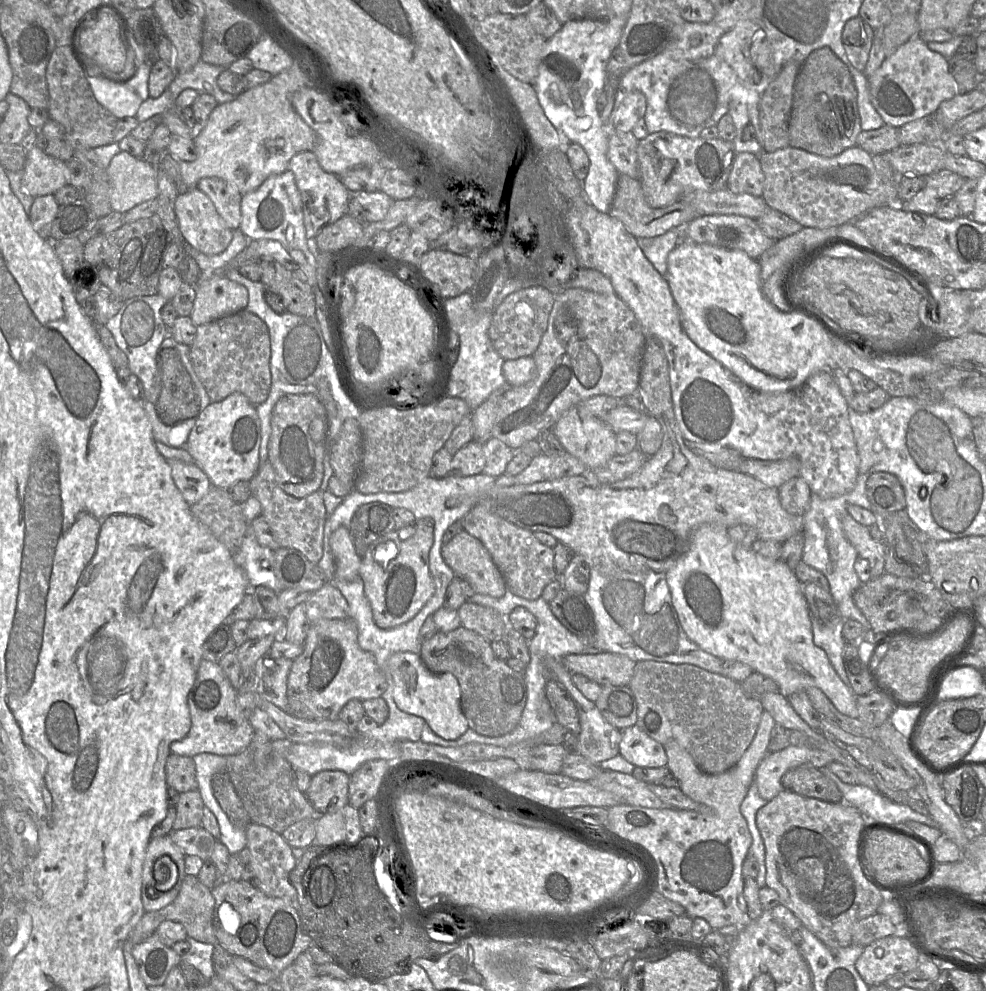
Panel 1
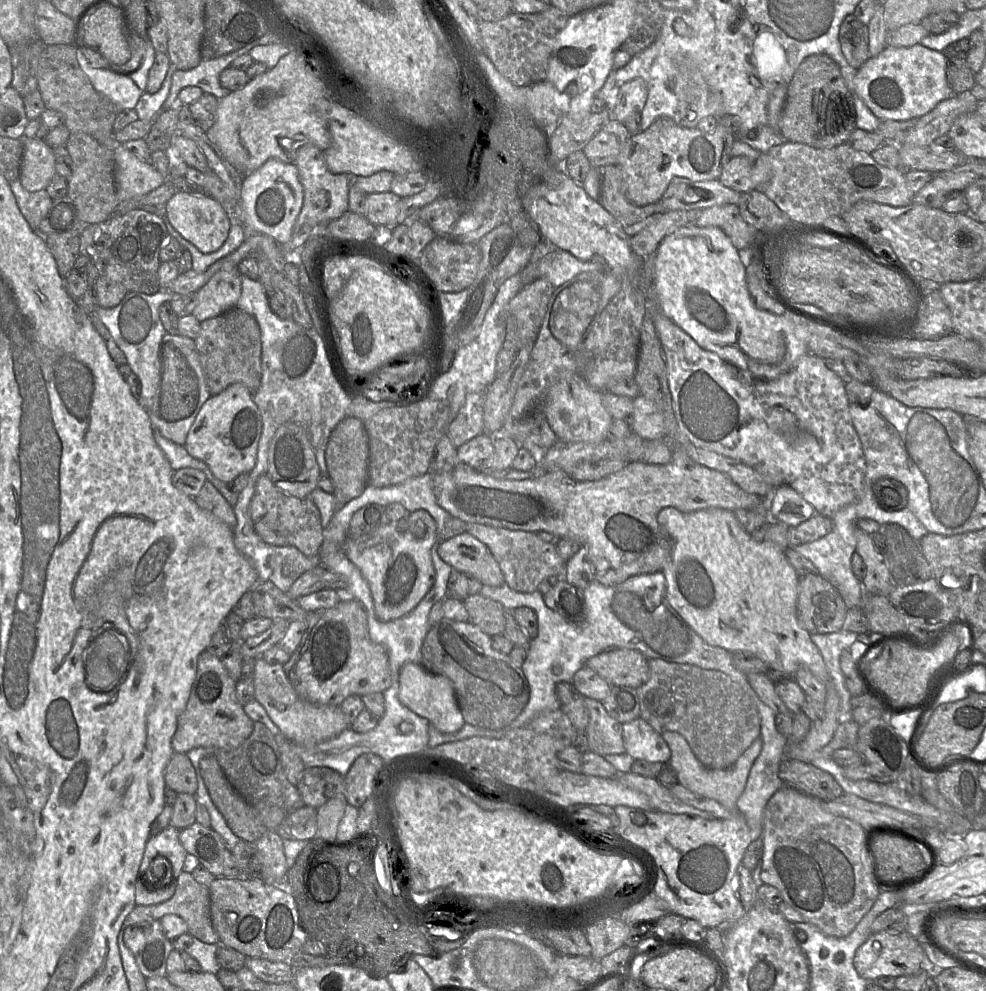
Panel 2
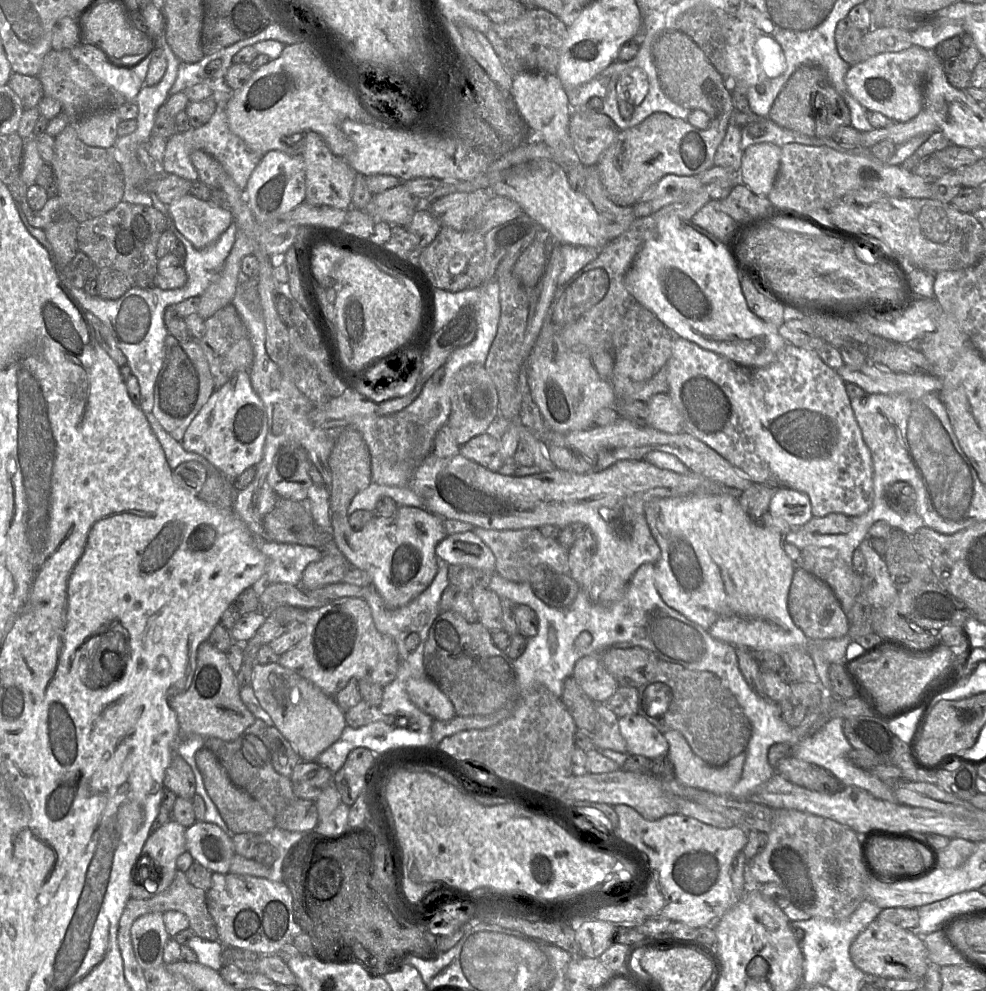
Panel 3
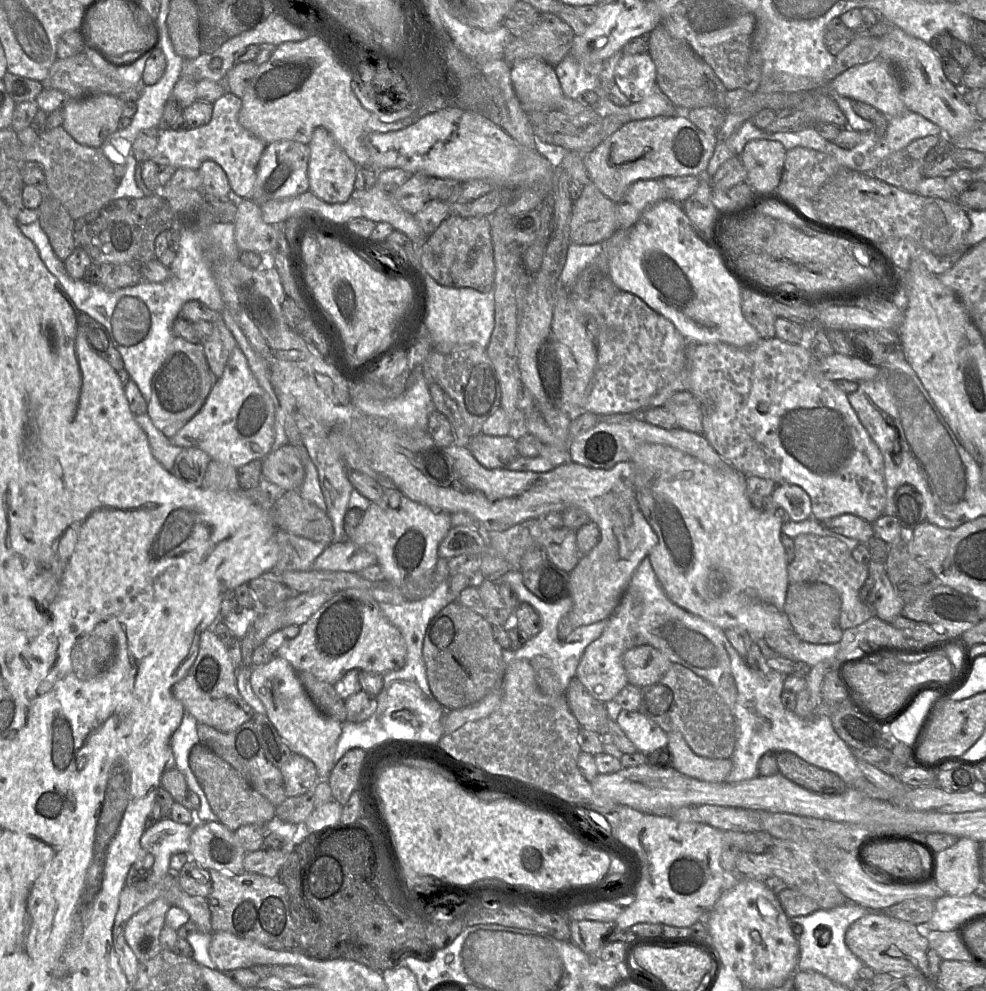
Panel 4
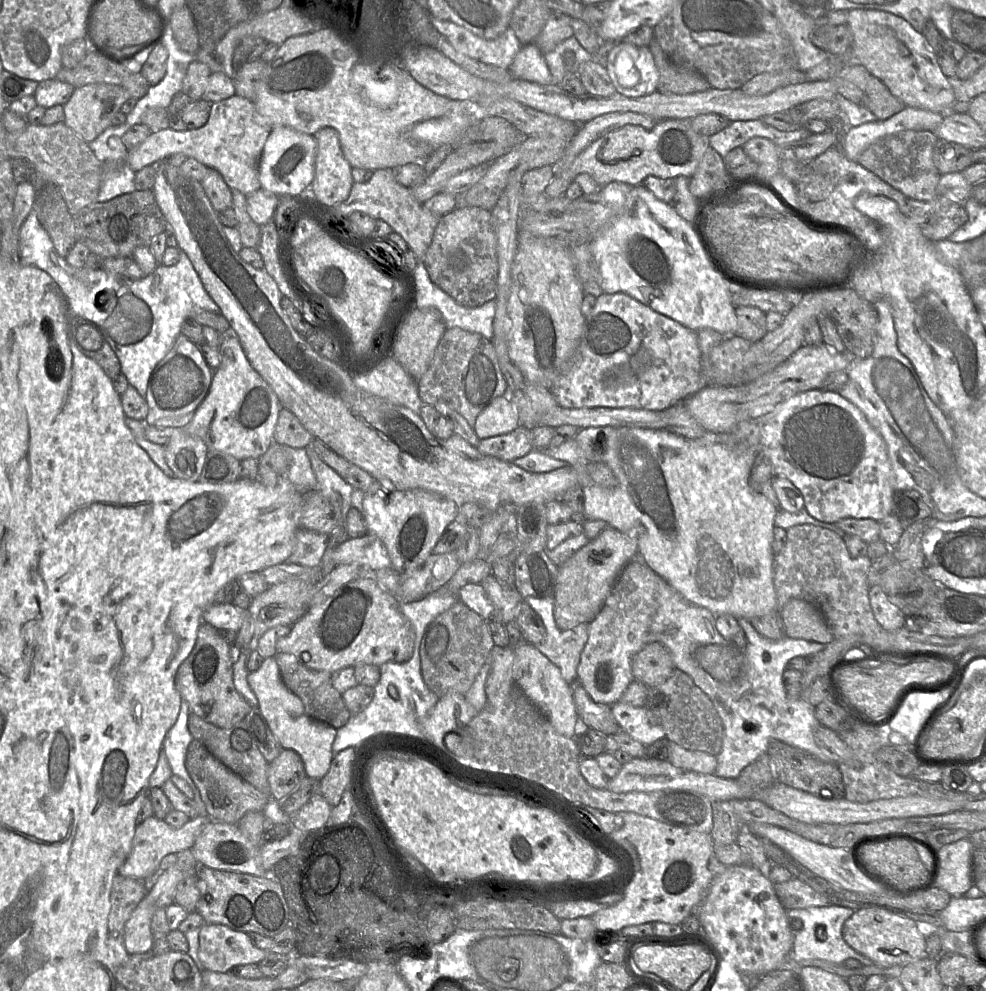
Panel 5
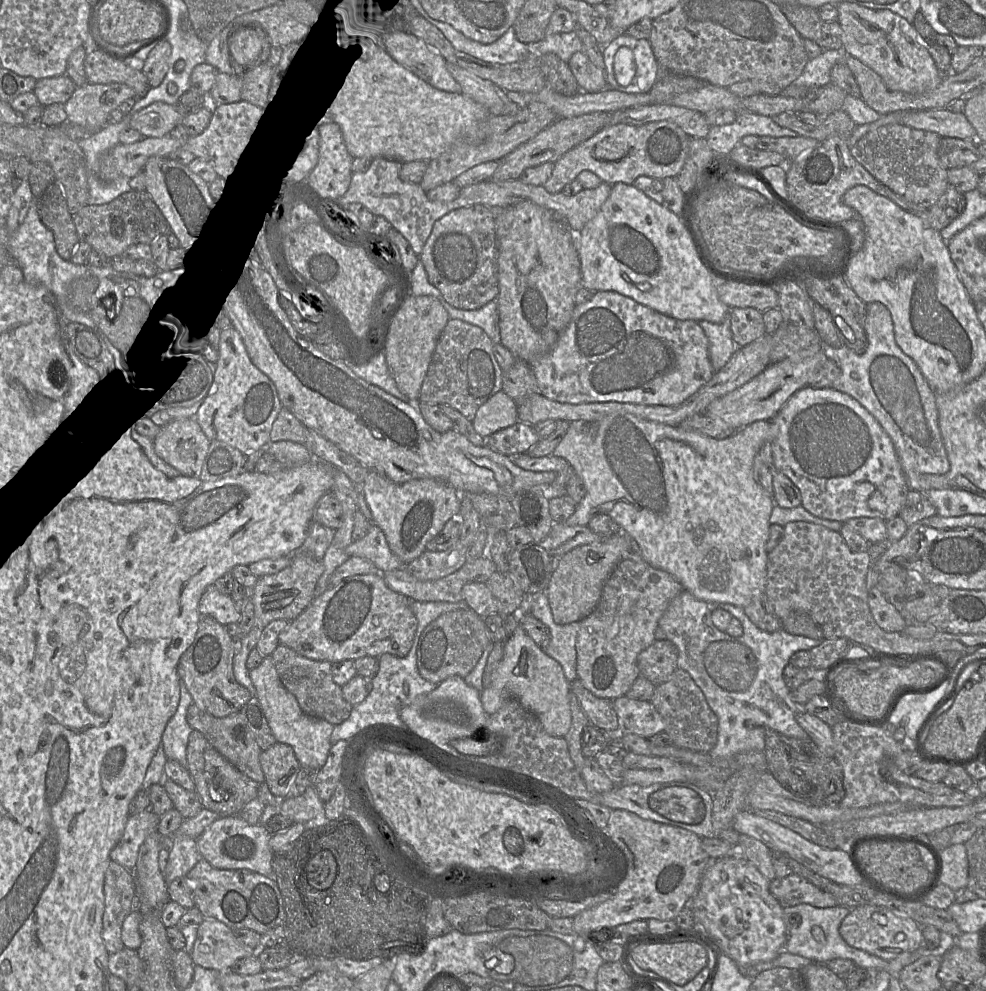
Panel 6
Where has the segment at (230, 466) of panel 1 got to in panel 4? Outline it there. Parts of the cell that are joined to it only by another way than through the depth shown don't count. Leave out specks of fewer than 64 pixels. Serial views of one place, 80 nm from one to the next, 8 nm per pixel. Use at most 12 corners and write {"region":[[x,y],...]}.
{"region":[[235,347],[171,438],[238,469],[274,442],[274,404]]}

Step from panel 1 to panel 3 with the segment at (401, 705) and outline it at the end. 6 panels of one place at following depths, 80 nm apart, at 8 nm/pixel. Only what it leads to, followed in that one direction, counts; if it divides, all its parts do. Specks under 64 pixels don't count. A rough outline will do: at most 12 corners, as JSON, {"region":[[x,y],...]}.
{"region":[[410,678],[410,700],[434,720],[456,716],[429,678]]}

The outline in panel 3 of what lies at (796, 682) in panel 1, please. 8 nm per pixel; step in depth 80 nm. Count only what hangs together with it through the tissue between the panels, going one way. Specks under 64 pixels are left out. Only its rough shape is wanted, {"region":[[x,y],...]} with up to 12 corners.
{"region":[[739,494],[645,505],[664,602],[735,647],[807,649],[783,535]]}

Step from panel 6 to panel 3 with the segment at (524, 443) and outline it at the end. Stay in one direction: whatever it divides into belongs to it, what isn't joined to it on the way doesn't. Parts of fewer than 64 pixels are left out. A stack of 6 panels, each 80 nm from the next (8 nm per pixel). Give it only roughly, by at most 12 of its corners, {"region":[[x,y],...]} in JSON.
{"region":[[485,432],[459,454],[491,471],[505,463],[498,439]]}

